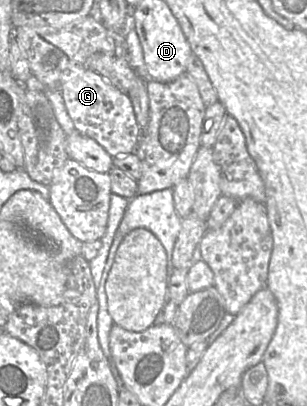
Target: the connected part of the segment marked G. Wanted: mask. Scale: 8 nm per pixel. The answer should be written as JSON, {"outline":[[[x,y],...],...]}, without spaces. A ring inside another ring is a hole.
{"outline":[[[73,64],[62,72],[59,91],[68,115],[80,134],[95,140],[113,158],[135,152],[142,130],[137,124],[133,104],[127,93],[80,64]]]}

